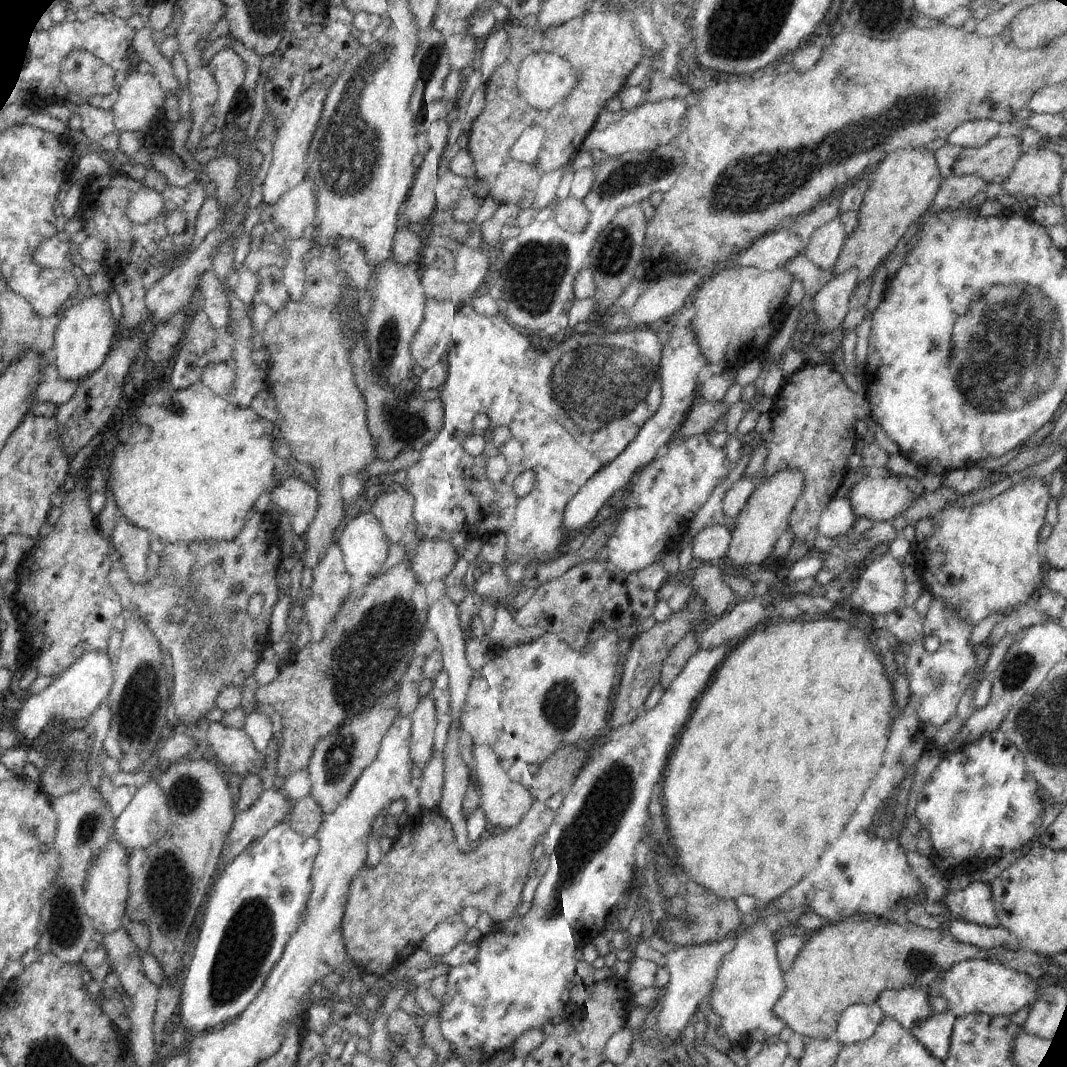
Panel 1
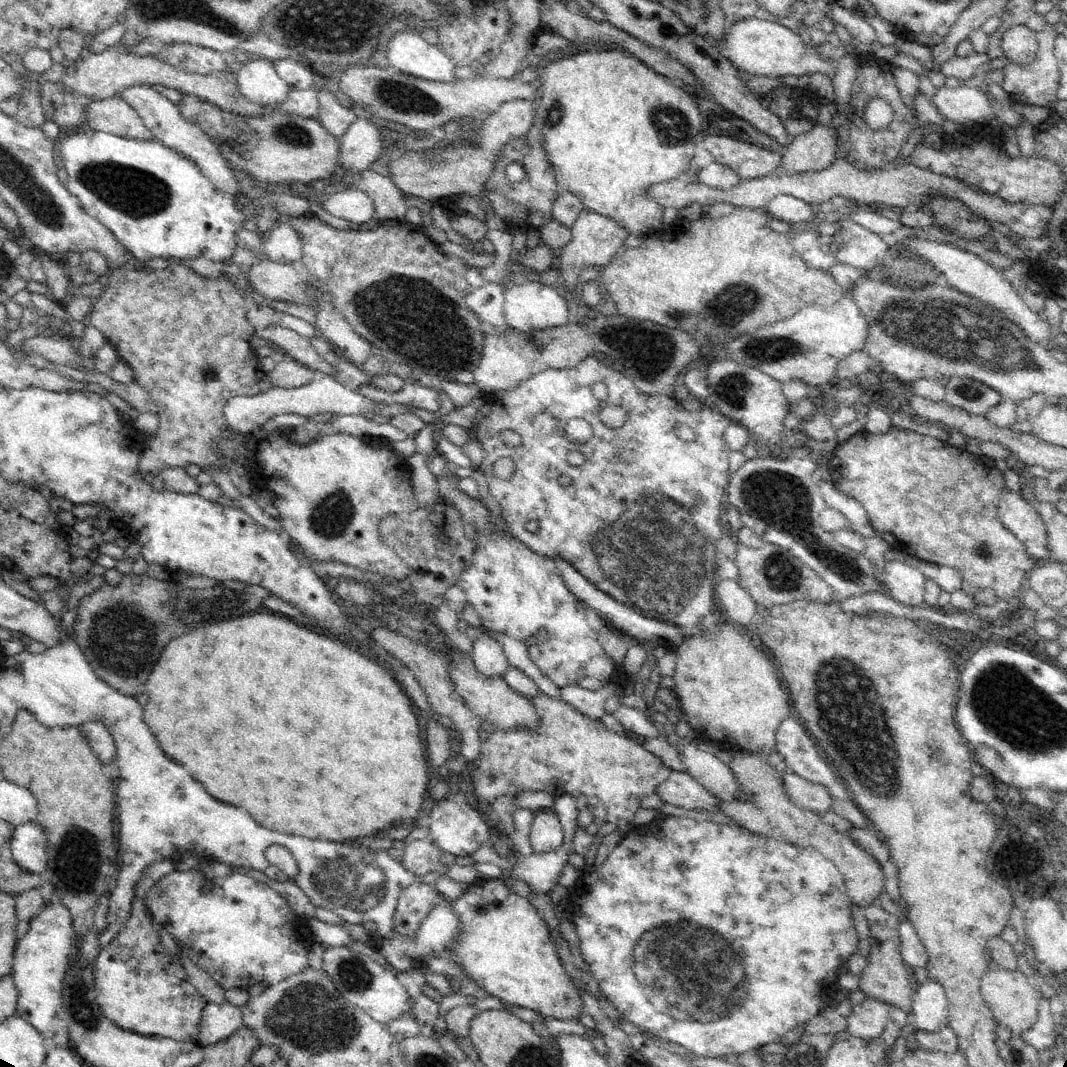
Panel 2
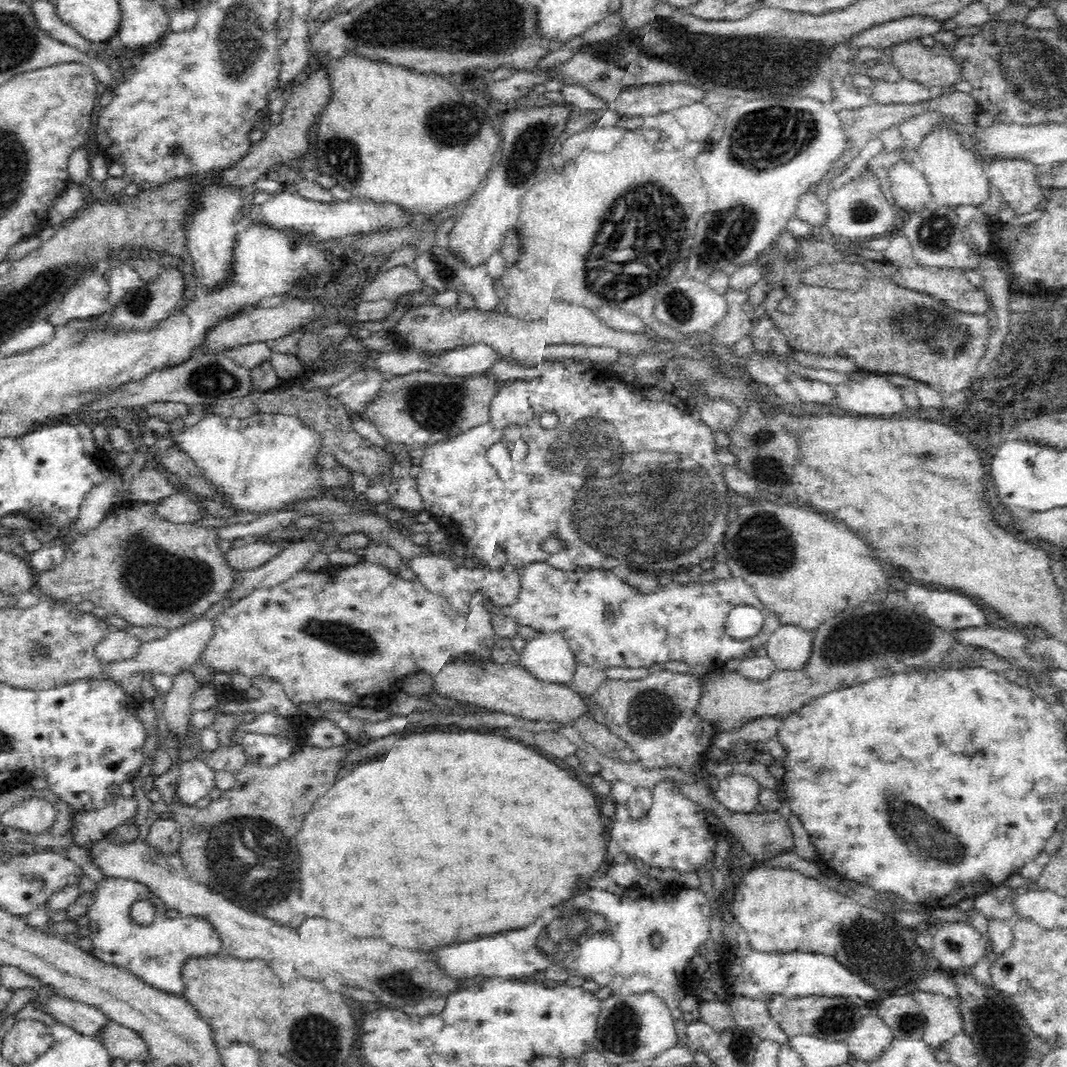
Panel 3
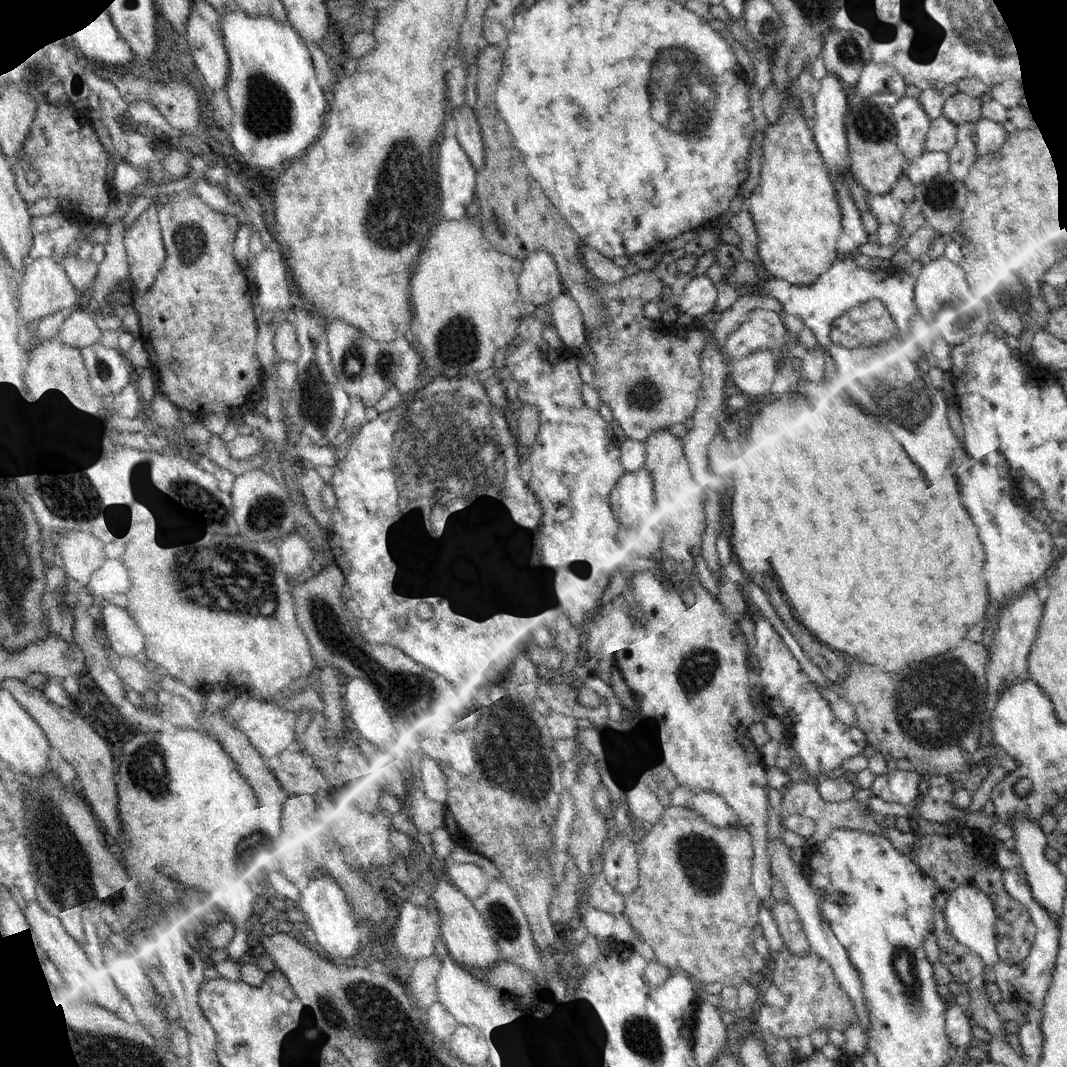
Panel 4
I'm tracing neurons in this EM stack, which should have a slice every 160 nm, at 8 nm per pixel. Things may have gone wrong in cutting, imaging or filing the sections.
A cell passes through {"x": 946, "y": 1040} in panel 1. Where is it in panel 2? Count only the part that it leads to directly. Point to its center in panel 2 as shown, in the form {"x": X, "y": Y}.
{"x": 1, "y": 873}

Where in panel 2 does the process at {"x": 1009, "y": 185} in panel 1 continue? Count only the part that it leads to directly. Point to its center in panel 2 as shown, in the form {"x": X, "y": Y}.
{"x": 866, "y": 1020}

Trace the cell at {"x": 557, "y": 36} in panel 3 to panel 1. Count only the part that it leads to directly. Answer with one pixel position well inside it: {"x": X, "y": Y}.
{"x": 84, "y": 336}

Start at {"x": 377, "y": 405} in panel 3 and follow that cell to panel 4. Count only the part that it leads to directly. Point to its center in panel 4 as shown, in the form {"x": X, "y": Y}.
{"x": 421, "y": 705}

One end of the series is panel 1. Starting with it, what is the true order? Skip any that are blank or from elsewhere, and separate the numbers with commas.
1, 2, 4, 3

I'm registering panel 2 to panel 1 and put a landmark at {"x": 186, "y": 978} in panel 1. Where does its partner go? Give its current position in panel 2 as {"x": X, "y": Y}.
{"x": 100, "y": 132}

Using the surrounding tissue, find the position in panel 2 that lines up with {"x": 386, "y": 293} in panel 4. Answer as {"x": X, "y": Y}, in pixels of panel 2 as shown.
{"x": 795, "y": 629}

